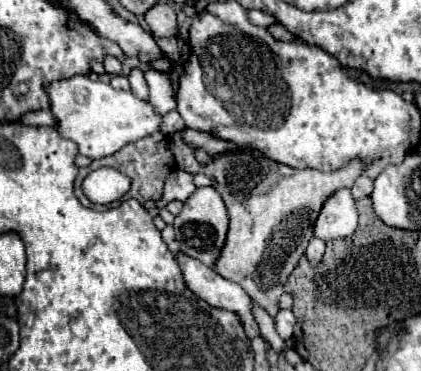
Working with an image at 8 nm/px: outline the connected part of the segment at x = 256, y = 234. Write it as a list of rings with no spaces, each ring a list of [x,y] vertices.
[[[179,132],[171,136],[169,148],[175,156],[177,168],[187,170],[189,174],[203,172],[211,178],[211,186],[221,194],[229,210],[227,244],[213,270],[223,278],[241,284],[249,298],[271,316],[279,312],[283,284],[299,258],[305,254],[307,242],[313,236],[315,220],[325,200],[341,188],[351,188],[367,168],[361,158],[353,158],[345,168],[335,172],[295,170],[269,160],[257,148],[227,150],[213,156],[207,164],[201,164],[195,160],[191,146]]]

